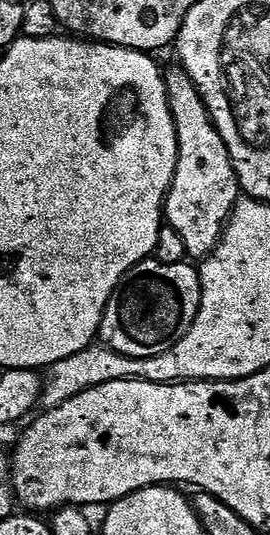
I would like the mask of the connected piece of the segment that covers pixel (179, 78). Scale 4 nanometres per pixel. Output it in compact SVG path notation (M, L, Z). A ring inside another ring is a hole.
M180 66L167 71L165 77L168 102L176 126L178 161L174 181L166 191L164 220L169 228L180 234L180 238L184 238L187 257L191 261L201 262L213 254L230 213L238 204L238 176L234 172L228 146L224 146L224 138L220 138L218 128L192 78L188 78Z

